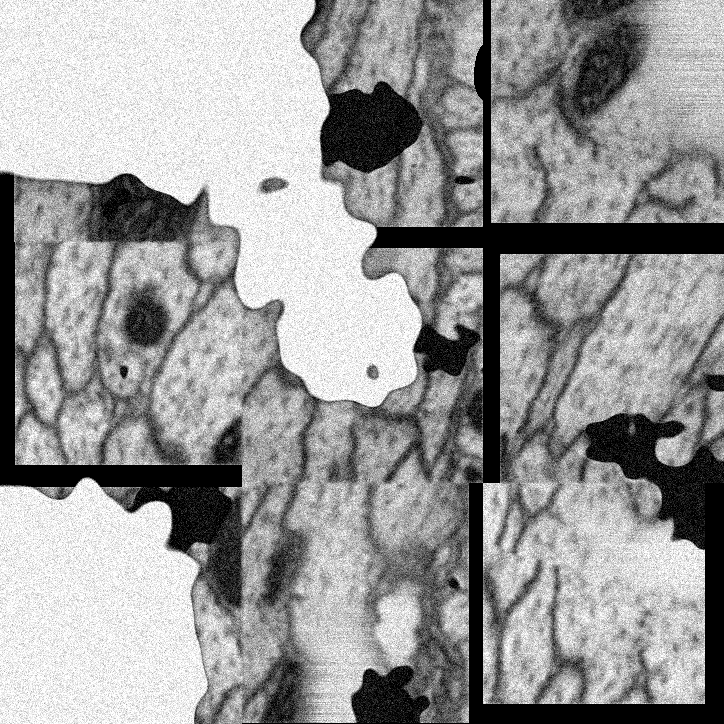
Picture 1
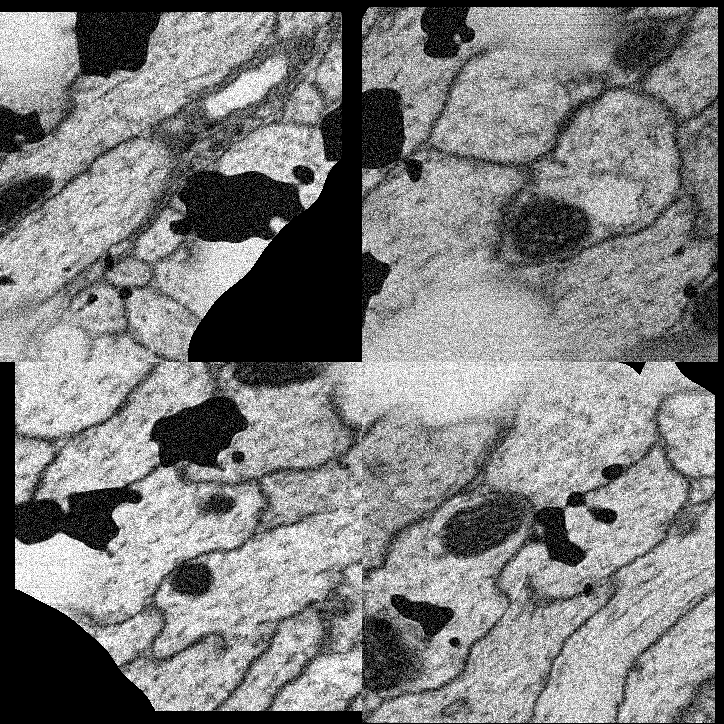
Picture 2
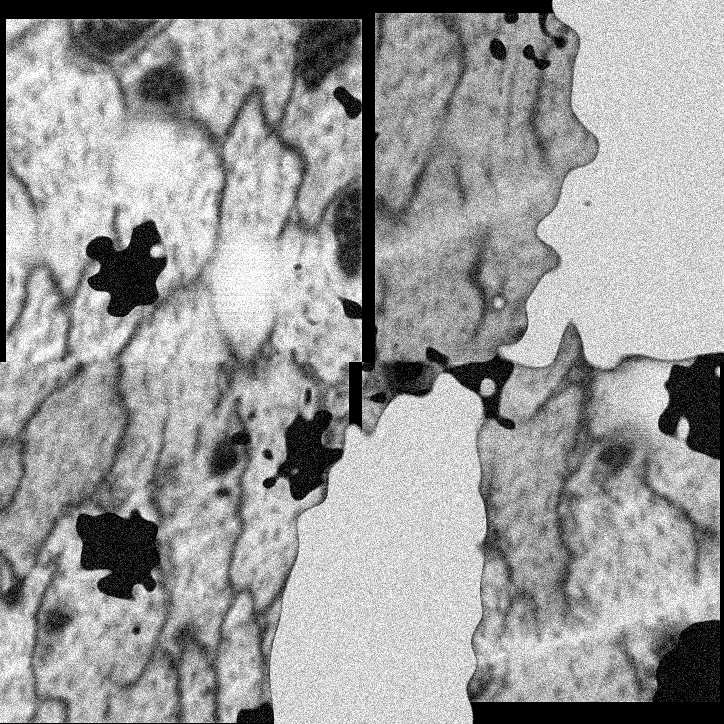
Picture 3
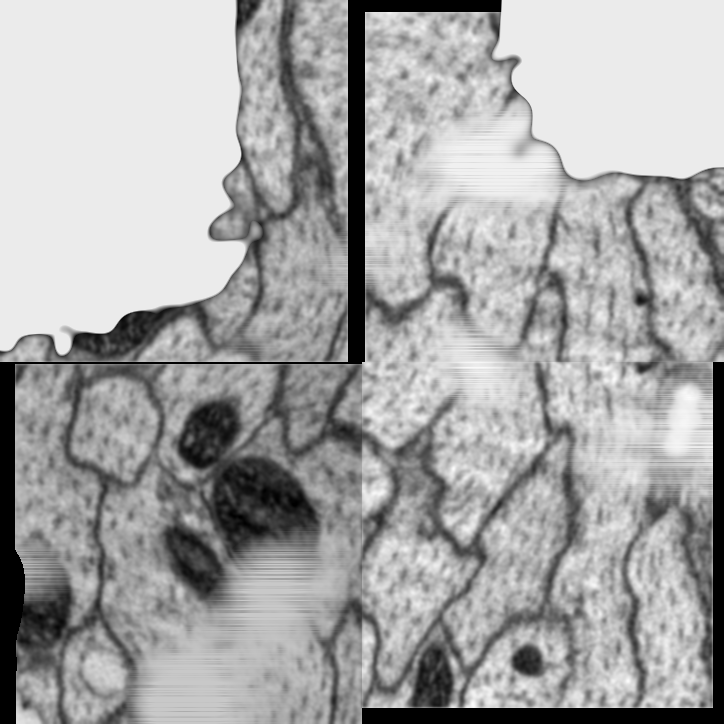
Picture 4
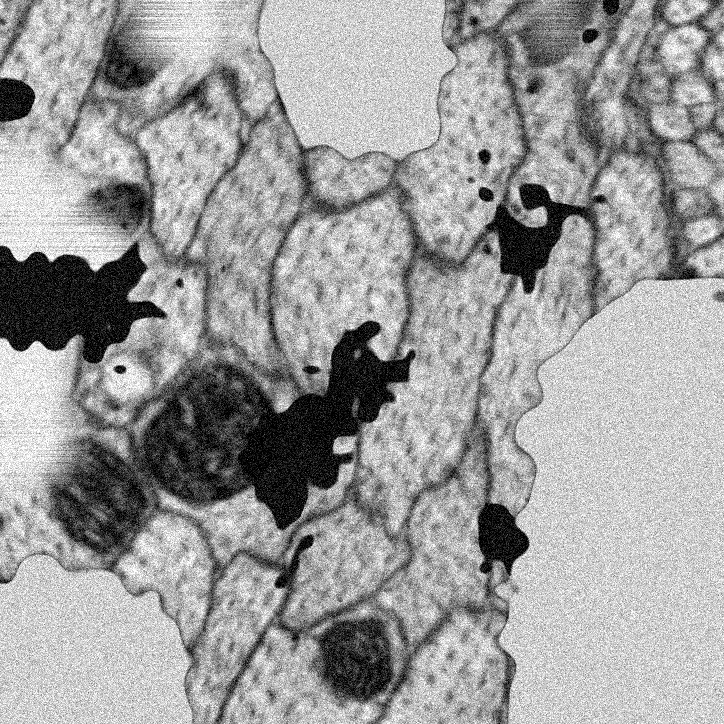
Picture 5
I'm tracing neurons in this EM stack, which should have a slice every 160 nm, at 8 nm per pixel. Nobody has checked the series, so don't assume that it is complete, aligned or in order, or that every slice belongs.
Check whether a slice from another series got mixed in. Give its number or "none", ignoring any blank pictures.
none

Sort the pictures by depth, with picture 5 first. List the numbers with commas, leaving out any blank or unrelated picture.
5, 4, 3, 2, 1

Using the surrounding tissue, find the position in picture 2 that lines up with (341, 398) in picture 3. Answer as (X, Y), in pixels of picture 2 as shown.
(119, 266)

